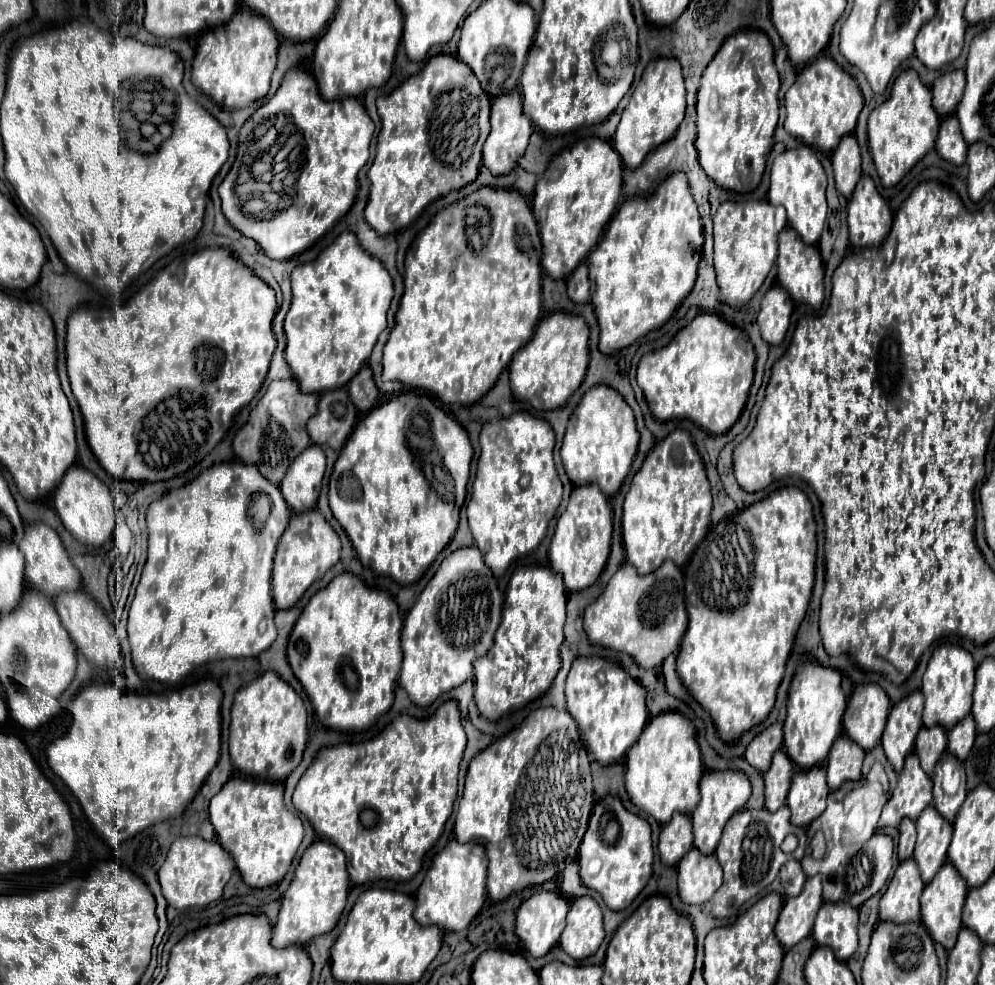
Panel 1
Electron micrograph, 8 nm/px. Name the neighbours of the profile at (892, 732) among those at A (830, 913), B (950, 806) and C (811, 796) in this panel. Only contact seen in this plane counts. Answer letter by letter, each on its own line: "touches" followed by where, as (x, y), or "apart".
A: apart
B: apart
C: apart

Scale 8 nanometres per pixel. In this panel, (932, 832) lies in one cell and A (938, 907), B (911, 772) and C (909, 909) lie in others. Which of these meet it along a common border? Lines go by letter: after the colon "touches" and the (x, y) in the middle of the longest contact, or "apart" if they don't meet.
A: touches (936, 873)
B: touches (922, 811)
C: touches (918, 870)

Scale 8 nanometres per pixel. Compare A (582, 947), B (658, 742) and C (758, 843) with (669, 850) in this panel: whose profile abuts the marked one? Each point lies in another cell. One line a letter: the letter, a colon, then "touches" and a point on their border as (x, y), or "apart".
A: apart
B: touches (674, 813)
C: apart

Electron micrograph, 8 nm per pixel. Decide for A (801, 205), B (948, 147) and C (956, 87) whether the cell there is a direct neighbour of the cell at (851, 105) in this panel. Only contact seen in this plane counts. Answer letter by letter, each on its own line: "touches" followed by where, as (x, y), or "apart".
A: touches (809, 145)
B: apart
C: apart

